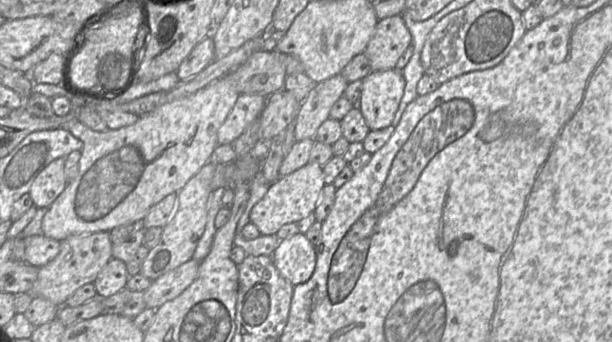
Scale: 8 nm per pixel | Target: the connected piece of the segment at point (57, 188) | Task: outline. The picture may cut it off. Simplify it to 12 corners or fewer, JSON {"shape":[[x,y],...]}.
{"shape":[[65,157],[46,166],[29,194],[37,208],[50,207],[65,189]]}

